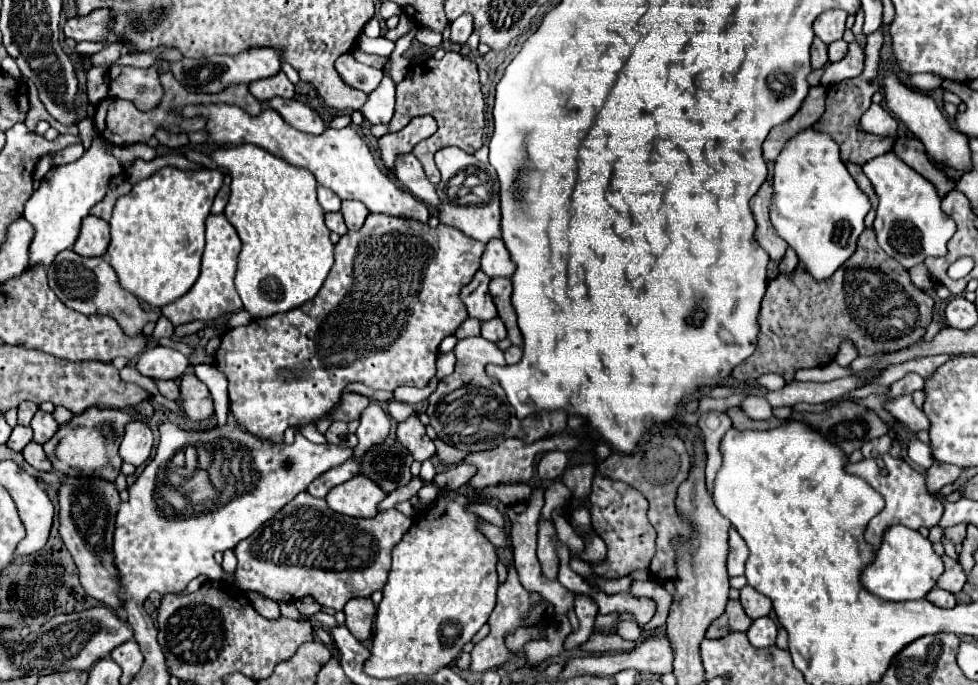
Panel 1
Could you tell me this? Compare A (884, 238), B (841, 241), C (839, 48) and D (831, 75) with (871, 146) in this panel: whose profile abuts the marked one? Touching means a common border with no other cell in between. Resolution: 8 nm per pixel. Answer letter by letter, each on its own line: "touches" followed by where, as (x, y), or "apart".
A: touches (876, 156)
B: touches (833, 139)
C: apart
D: touches (862, 69)

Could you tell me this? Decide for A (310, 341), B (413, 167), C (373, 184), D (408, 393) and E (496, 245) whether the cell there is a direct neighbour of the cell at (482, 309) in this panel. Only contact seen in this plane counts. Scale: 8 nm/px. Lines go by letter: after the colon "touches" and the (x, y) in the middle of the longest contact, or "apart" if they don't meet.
A: touches (460, 295)
B: apart
C: apart
D: apart
E: touches (485, 274)

